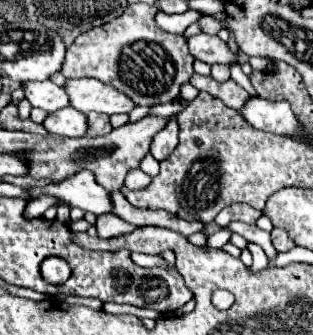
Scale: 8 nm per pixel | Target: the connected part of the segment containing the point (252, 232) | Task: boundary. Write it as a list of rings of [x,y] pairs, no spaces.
[[[233,222],[233,224],[229,224],[229,230],[241,234],[247,242],[259,244],[259,246],[265,250],[267,256],[273,256],[273,254],[275,254],[275,248],[273,248],[273,244],[271,244],[269,234],[263,232],[263,230],[259,230],[257,226],[247,226],[247,224],[241,224],[241,222]]]

